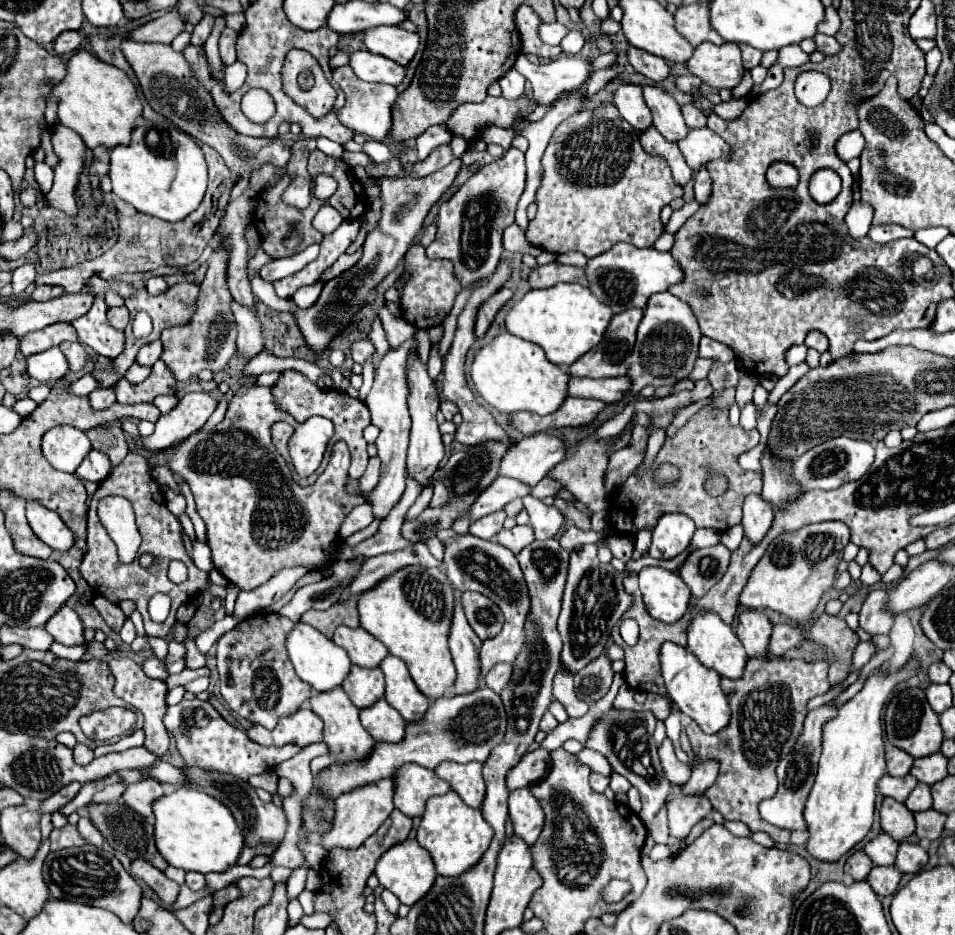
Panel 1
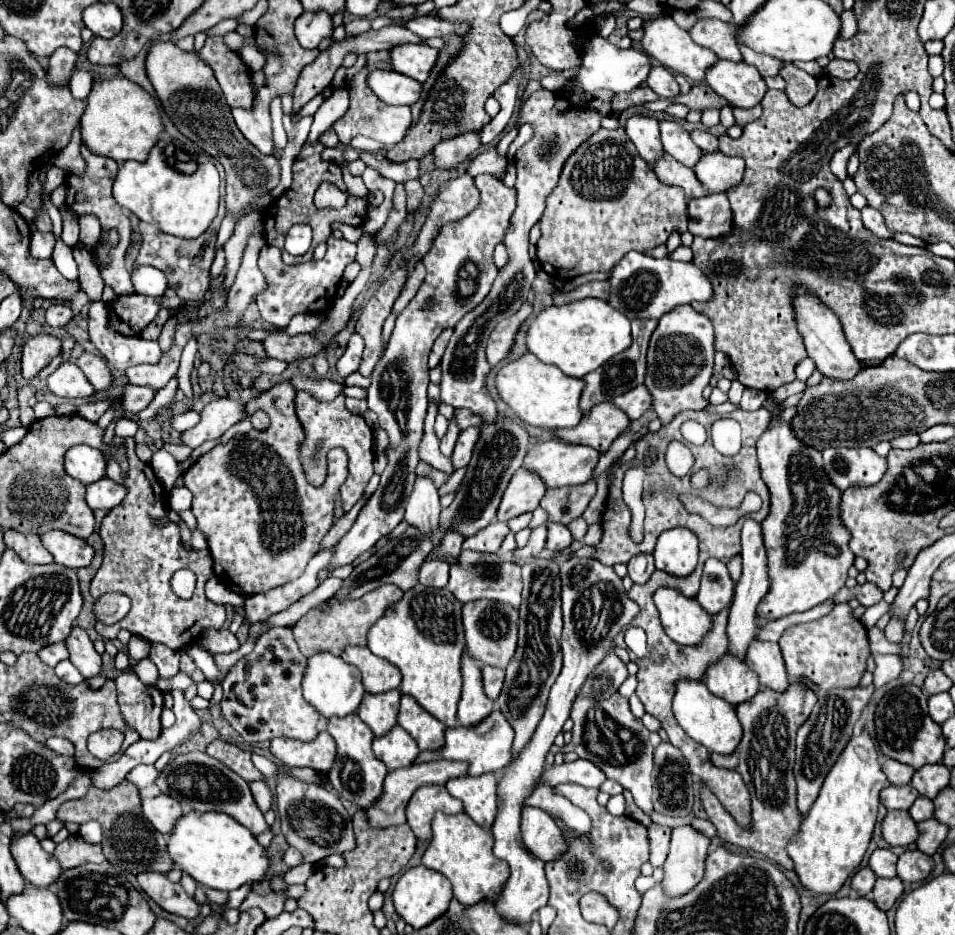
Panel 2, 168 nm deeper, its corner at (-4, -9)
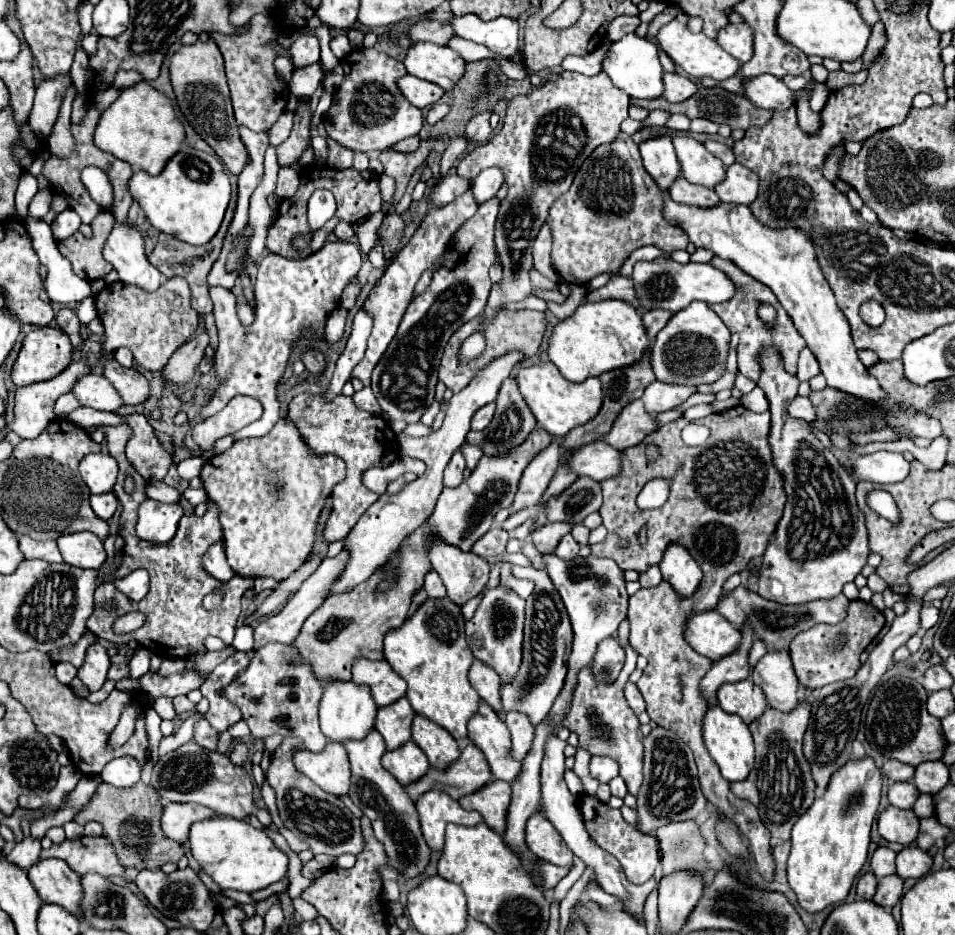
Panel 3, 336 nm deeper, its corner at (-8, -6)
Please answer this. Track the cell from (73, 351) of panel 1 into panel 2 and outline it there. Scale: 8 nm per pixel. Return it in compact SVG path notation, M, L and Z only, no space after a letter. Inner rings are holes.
M84 353L78 359L78 367L90 379L90 383L96 387L96 391L106 391L112 387L112 383L114 383L112 371L108 369L108 365L104 363L104 359L100 355Z

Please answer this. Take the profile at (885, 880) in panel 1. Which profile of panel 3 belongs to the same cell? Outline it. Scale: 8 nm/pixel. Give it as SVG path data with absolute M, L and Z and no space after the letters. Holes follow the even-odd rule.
M892 874L892 876L884 876L878 880L878 890L874 894L874 902L884 906L884 908L892 908L900 896L902 896L902 878Z

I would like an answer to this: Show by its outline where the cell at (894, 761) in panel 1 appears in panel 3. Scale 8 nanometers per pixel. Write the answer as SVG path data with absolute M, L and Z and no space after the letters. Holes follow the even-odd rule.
M888 760L882 766L882 774L890 780L890 782L912 782L914 778L914 766L910 764L902 764L898 760Z

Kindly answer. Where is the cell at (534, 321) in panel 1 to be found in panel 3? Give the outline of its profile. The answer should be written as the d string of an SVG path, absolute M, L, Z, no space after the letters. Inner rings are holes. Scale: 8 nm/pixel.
M624 300L584 302L572 316L554 326L548 342L548 358L558 366L566 380L584 382L590 376L600 376L602 372L638 362L648 346L650 342L642 324L642 316L634 306Z

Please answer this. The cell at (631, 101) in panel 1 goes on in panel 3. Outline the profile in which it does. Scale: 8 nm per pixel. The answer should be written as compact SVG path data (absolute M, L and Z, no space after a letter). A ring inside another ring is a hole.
M654 136L640 142L640 154L648 174L664 192L668 192L668 186L680 176L680 164L676 160L670 136Z

